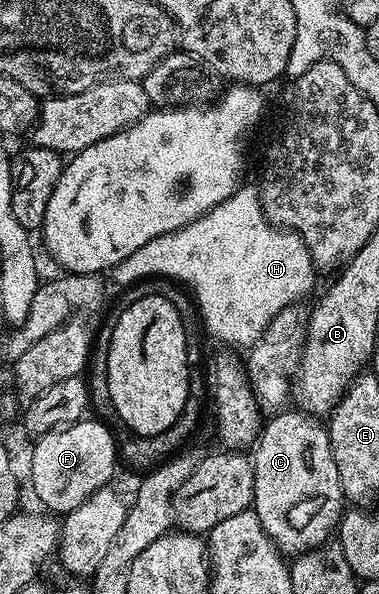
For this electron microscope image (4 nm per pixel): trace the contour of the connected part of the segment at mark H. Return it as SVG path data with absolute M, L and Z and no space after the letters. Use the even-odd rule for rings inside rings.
M248 184L241 185L222 204L218 204L198 220L186 224L181 230L158 236L150 240L150 244L142 244L138 252L126 256L126 260L111 267L111 274L120 288L127 288L145 278L167 278L187 288L196 303L203 329L207 333L209 330L218 341L226 342L230 348L255 346L283 309L304 300L300 298L311 292L318 277L304 241L292 231L268 222L260 204L259 189Z

